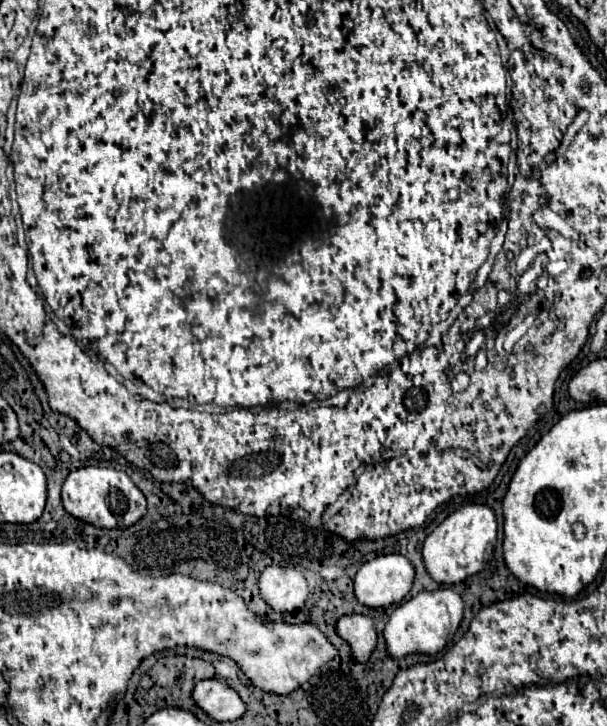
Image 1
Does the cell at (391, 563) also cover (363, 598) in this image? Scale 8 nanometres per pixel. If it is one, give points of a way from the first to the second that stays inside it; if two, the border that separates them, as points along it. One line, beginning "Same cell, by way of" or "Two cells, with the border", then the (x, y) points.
Same cell, by way of (376, 593)

